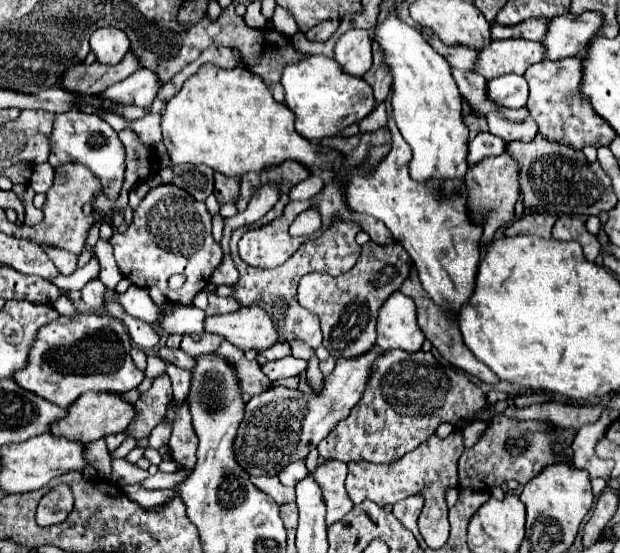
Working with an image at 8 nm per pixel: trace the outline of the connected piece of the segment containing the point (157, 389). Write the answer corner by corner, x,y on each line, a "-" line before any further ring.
163,373
163,375
155,377
151,387
147,391
143,391
139,395
139,399
135,401
135,405
137,405
137,421
133,421
133,425
129,425
127,433
133,435
135,439
147,437
151,433
151,429
165,419
167,405
169,405
171,399
173,399
171,381

